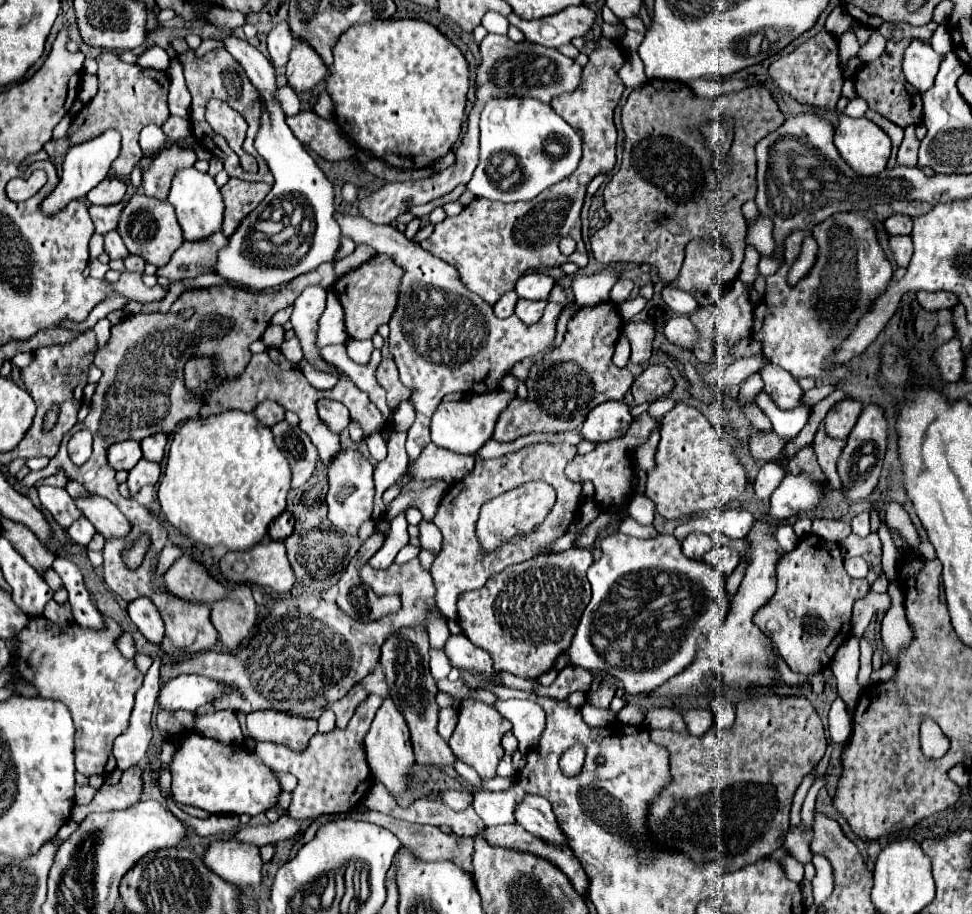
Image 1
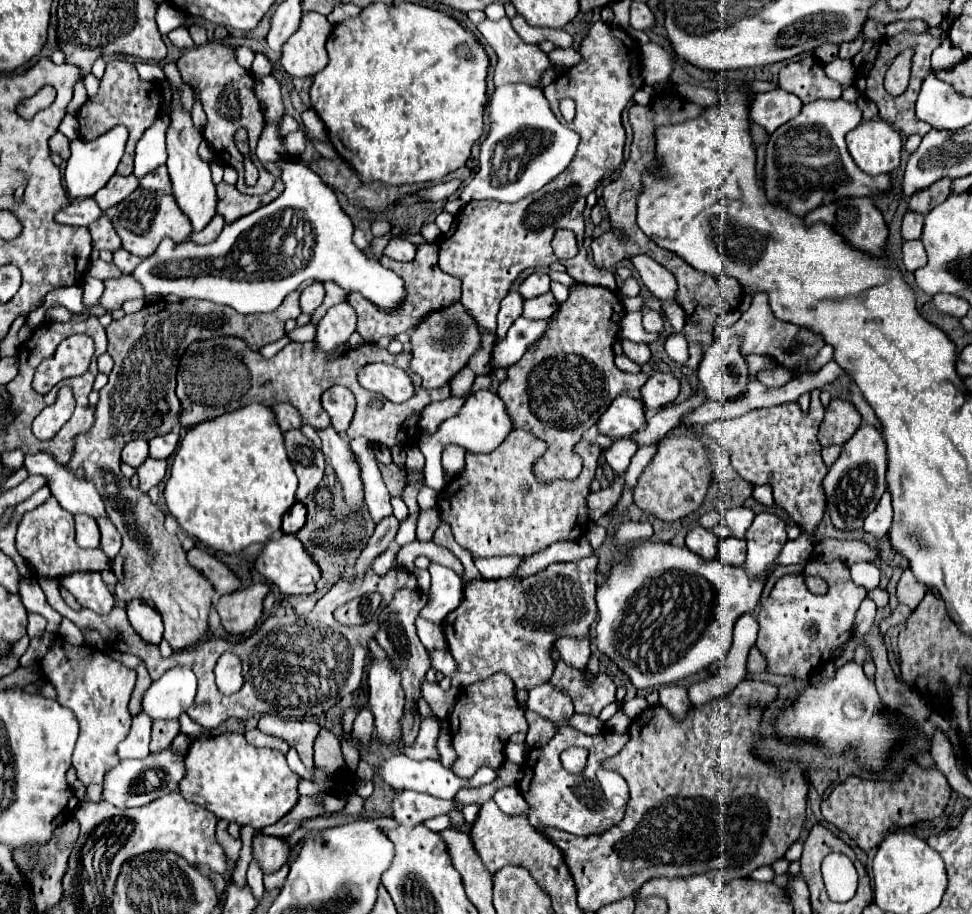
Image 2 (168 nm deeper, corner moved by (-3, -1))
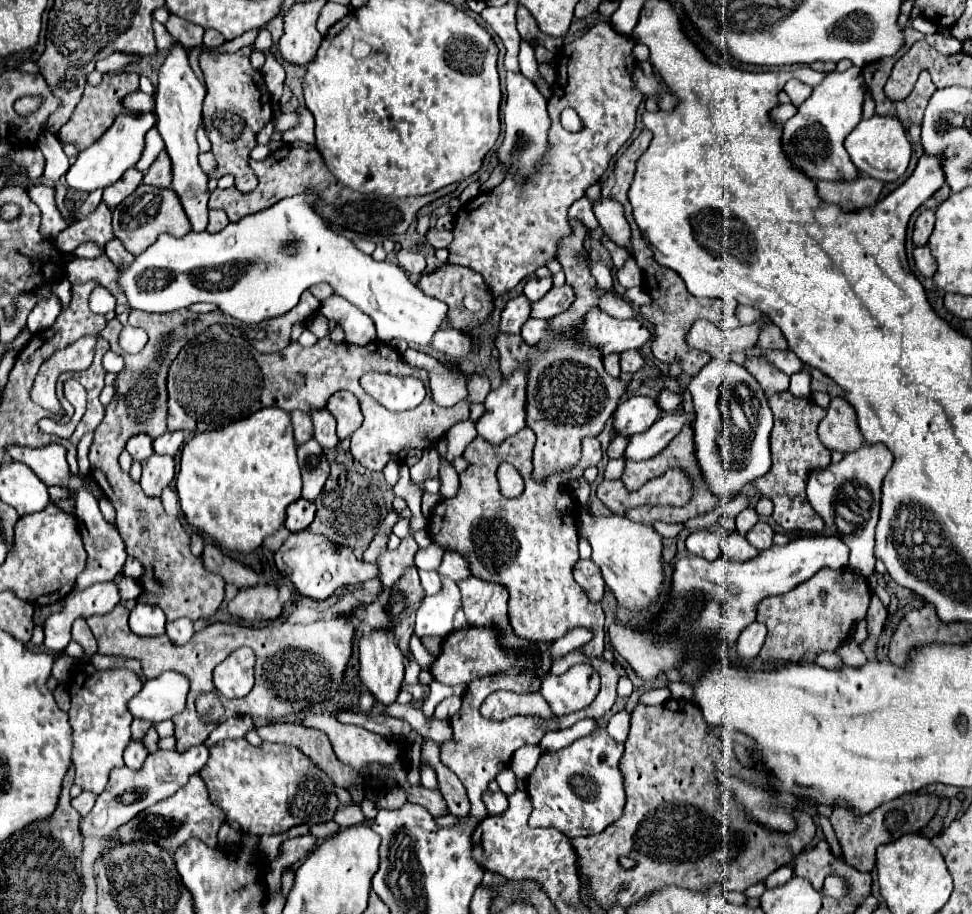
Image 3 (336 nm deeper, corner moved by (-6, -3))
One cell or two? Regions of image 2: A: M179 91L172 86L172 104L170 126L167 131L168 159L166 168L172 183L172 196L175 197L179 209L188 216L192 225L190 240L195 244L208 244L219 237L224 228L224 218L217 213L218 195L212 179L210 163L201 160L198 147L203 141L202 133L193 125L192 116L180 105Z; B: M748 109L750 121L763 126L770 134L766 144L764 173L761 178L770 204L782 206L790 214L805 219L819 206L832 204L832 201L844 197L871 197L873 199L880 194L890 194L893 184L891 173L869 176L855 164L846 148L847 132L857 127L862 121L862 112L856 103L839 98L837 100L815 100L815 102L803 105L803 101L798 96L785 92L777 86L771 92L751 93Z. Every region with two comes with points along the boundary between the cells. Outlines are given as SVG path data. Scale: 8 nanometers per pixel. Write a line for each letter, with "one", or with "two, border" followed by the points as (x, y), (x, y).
A: two, border (217, 214), (201, 229), (193, 231)
B: two, border (803, 105), (798, 114), (782, 123), (770, 135)

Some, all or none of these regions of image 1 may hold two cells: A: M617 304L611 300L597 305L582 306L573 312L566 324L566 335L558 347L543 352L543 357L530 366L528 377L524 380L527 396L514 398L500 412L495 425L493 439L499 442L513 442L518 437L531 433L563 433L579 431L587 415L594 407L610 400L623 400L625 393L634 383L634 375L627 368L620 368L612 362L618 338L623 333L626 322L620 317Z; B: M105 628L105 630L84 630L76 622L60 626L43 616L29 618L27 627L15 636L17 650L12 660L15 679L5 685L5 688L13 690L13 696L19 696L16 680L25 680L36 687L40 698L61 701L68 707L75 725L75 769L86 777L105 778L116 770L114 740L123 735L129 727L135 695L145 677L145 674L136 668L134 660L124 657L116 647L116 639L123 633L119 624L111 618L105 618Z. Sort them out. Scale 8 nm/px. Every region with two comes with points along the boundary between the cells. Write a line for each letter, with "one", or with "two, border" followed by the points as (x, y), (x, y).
A: one
B: one

